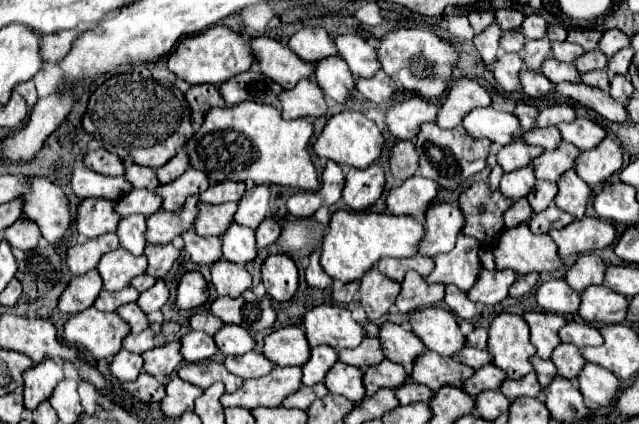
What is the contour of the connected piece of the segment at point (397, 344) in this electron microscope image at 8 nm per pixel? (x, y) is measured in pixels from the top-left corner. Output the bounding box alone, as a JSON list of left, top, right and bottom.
[379,323,427,367]

